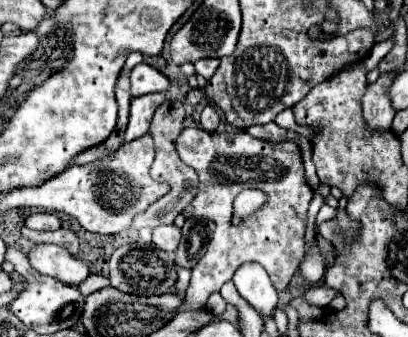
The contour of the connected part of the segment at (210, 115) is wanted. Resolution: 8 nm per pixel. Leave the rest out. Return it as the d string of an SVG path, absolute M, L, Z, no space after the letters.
M204 107L202 109L202 115L200 115L200 127L204 131L208 131L208 133L214 133L216 127L218 127L218 123L220 123L218 113L212 107Z

